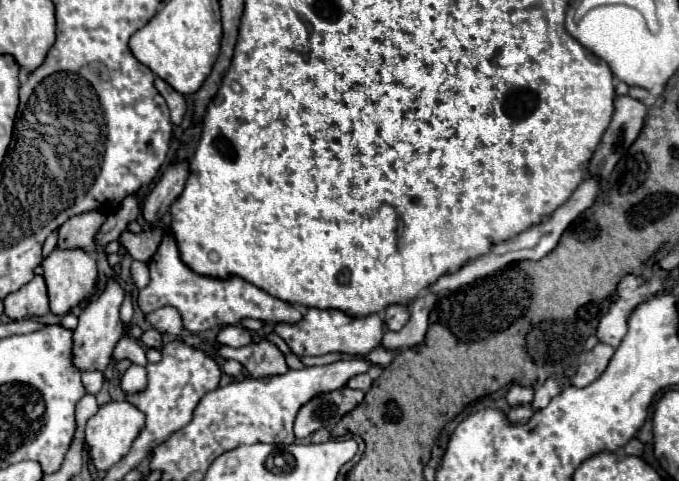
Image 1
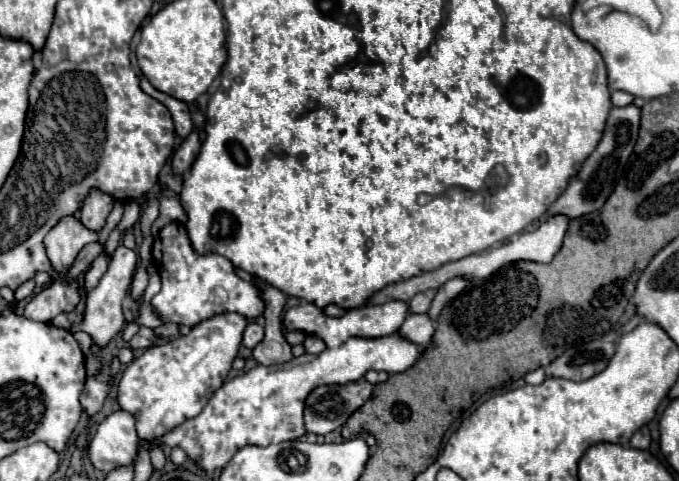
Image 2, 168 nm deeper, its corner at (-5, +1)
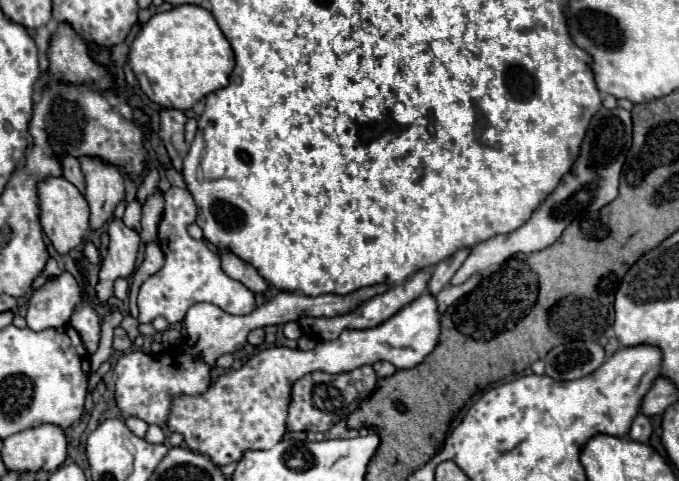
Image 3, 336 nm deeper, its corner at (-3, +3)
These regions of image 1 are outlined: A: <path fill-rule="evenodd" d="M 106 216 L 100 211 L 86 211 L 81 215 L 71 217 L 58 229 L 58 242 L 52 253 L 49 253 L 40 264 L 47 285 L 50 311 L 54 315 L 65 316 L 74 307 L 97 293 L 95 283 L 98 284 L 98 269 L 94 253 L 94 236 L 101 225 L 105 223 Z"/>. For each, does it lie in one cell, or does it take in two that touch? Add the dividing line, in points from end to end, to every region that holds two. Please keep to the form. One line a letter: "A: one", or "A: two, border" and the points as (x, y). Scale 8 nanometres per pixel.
A: two, border (57, 246), (82, 247), (92, 254)

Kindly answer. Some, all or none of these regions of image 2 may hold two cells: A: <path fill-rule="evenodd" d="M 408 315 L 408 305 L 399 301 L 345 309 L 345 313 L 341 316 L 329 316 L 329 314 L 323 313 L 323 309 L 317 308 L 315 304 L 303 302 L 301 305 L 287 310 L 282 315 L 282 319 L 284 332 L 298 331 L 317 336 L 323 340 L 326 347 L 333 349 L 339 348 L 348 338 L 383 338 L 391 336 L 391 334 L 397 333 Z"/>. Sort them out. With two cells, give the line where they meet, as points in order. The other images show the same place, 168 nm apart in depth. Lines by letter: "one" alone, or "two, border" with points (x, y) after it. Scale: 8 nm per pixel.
A: one

